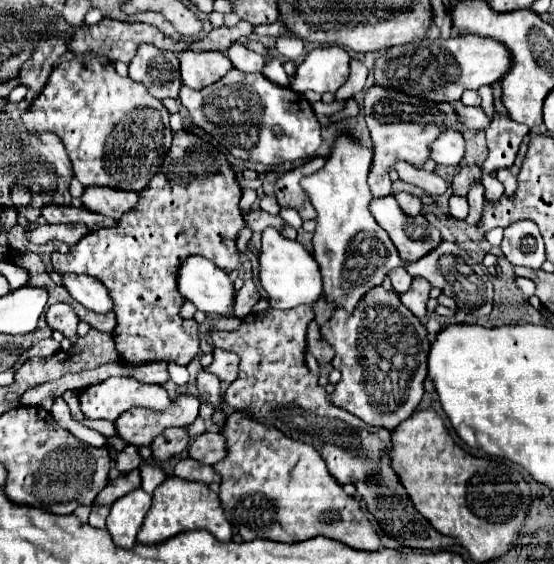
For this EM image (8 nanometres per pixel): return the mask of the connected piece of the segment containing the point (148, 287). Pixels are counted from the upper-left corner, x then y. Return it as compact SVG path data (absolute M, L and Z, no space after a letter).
M178 131L174 133L170 153L166 155L158 175L150 179L148 187L138 191L138 203L126 215L122 215L114 227L90 231L74 247L70 247L68 253L52 253L54 271L62 275L86 273L104 283L110 297L114 299L114 313L118 317L118 325L114 329L116 351L126 363L138 365L146 361L174 361L178 365L188 365L198 355L198 323L184 321L178 315L184 299L176 287L176 273L182 259L190 255L204 255L212 263L218 263L218 267L226 273L236 269L240 263L236 239L240 229L246 225L238 209L240 197L242 187L236 181L226 155L198 135L190 131Z

